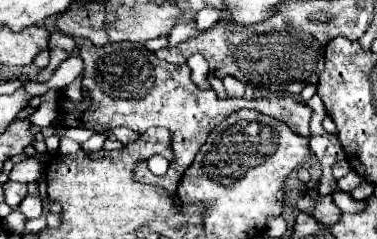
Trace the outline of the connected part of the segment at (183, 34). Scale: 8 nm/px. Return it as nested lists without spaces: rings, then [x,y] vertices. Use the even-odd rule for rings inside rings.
[[[186,22],[186,24],[176,24],[168,36],[168,46],[178,46],[180,42],[188,40],[188,38],[194,38],[196,36],[196,22]]]

